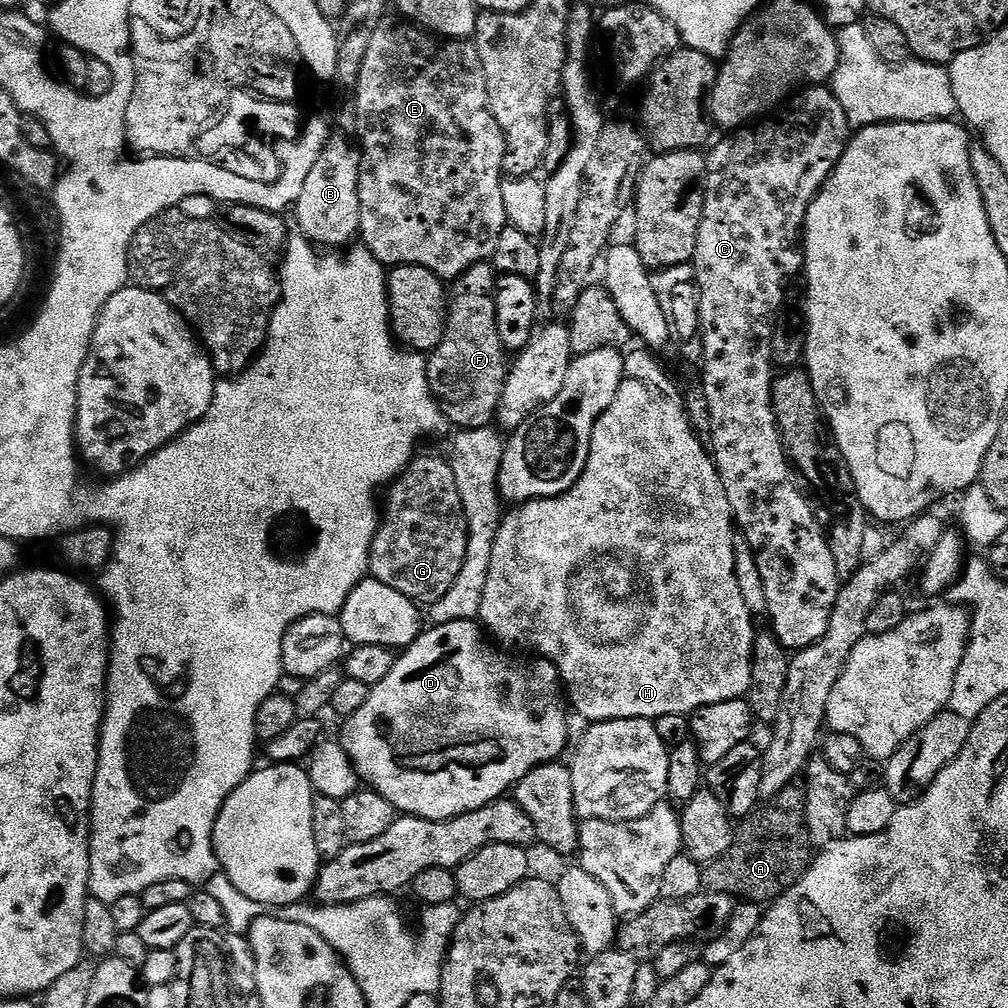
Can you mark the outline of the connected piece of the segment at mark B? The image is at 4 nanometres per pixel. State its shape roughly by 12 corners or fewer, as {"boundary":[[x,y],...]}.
{"boundary":[[331,137],[294,205],[317,247],[359,235],[360,159]]}

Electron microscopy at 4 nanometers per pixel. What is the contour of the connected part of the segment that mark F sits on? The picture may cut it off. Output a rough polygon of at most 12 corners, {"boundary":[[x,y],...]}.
{"boundary":[[491,263],[451,285],[427,357],[449,425],[495,421],[506,379]]}

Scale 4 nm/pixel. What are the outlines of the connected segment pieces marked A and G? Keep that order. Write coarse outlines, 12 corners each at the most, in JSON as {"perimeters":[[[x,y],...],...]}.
{"perimeters":[[[781,787],[704,868],[704,888],[767,906],[814,859],[803,787]],[[417,455],[391,485],[371,579],[417,605],[468,545],[452,465]]]}

